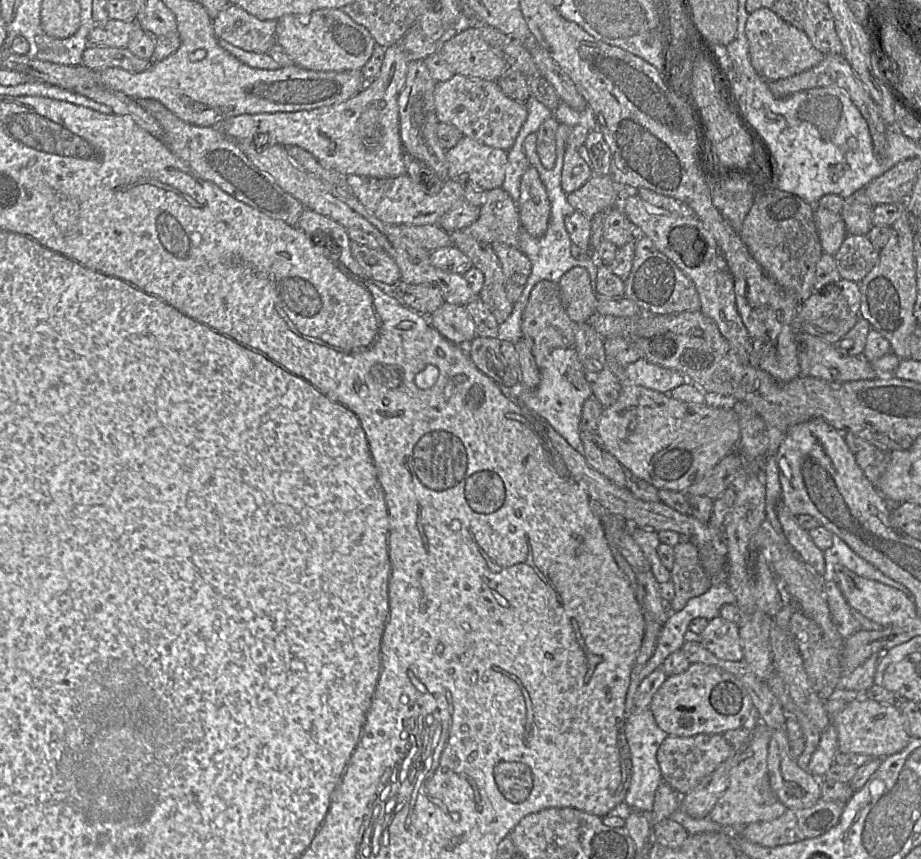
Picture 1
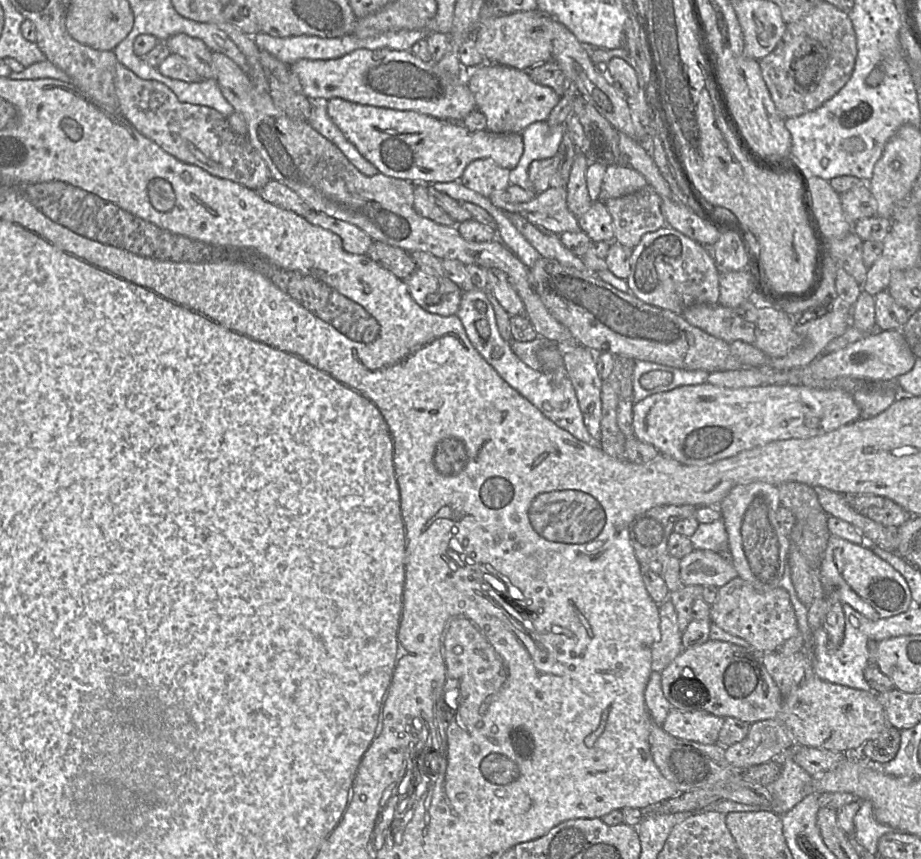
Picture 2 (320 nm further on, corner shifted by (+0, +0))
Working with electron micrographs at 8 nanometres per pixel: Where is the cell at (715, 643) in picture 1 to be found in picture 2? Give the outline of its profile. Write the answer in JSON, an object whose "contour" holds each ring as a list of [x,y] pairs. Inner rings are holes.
{"contour":[[[739,577],[718,588],[716,601],[710,606],[710,621],[725,632],[744,639],[760,653],[777,651],[786,640],[800,632],[786,590],[777,587],[759,592]]]}

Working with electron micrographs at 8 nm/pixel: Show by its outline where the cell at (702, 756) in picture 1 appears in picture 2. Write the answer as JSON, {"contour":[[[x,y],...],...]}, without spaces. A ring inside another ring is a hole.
{"contour":[[[672,707],[661,725],[668,734],[702,744],[715,744],[724,718],[705,711],[687,712]]]}

